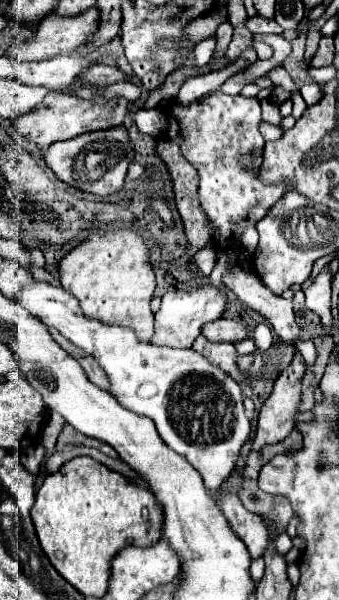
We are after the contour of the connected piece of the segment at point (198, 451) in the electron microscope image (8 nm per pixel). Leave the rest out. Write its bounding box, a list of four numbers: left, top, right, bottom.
[18,281,250,491]

